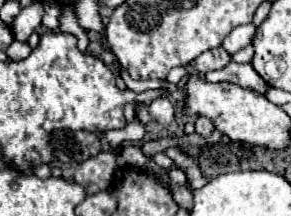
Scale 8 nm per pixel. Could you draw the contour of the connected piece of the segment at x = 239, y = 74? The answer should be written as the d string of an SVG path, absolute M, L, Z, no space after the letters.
M230 62L226 68L222 70L214 70L214 72L208 72L204 74L204 78L208 82L234 82L242 88L250 88L258 94L266 94L268 92L268 84L260 78L260 74L252 68L252 64L238 64L238 62Z

